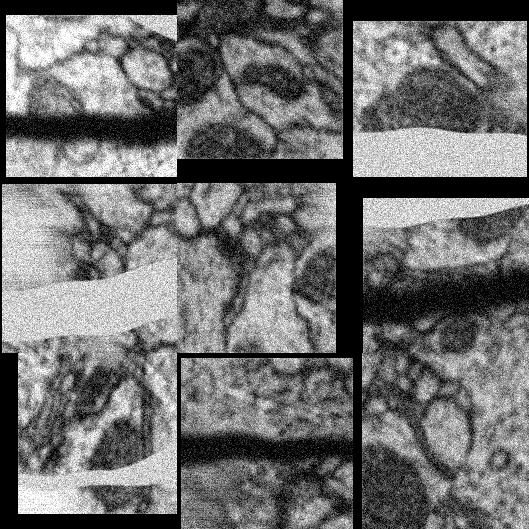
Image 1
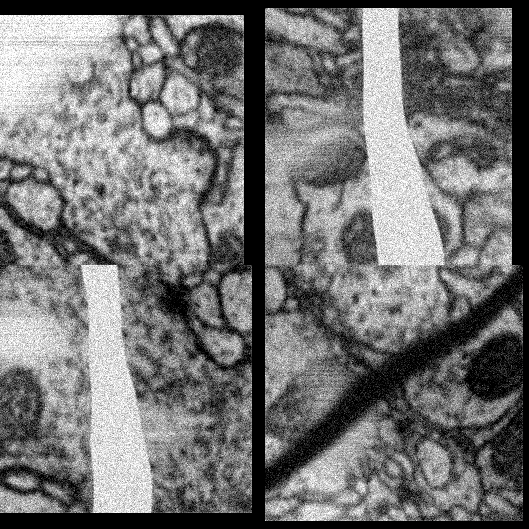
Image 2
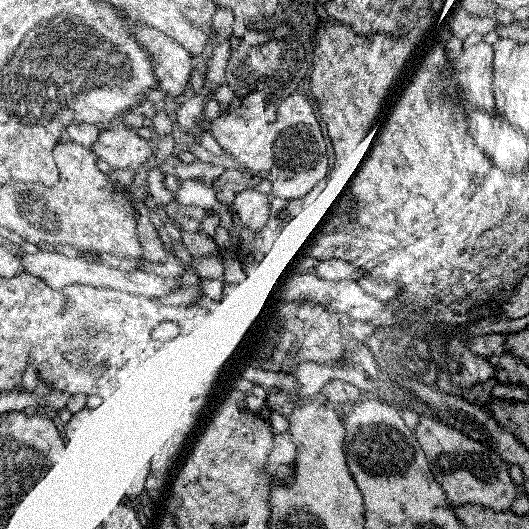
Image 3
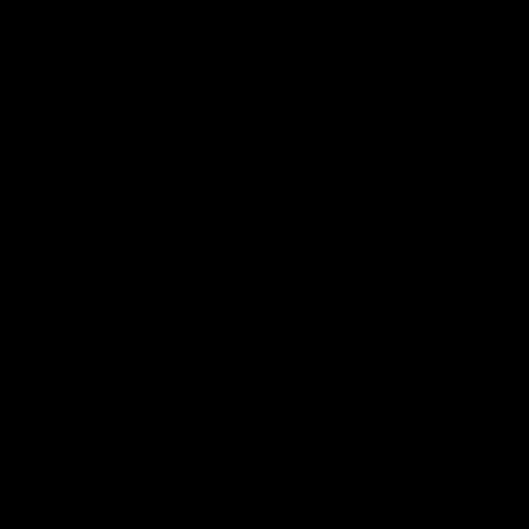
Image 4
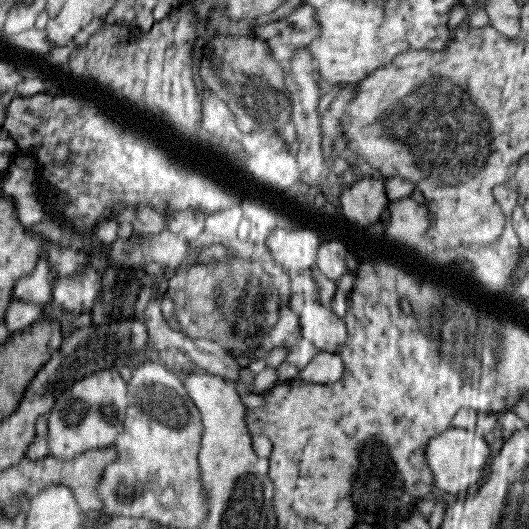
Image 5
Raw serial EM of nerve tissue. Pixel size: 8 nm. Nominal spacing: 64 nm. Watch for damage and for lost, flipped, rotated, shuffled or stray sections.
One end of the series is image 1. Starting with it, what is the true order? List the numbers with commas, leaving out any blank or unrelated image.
1, 2, 3, 5

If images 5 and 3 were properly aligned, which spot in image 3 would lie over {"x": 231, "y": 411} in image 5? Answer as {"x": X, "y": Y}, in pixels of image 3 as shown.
{"x": 307, "y": 443}

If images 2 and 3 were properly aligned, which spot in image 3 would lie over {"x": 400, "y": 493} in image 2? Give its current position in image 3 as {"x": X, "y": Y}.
{"x": 214, "y": 258}

